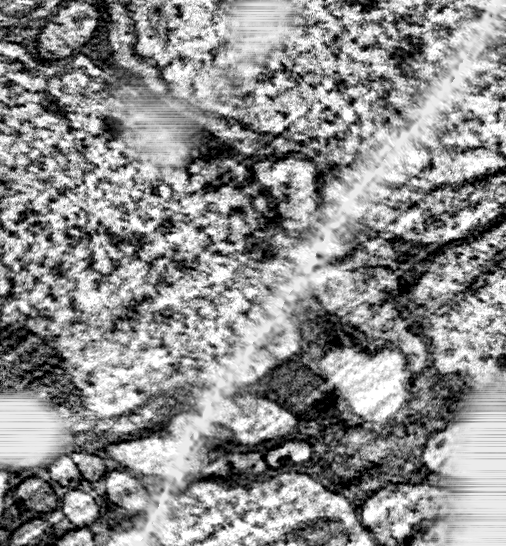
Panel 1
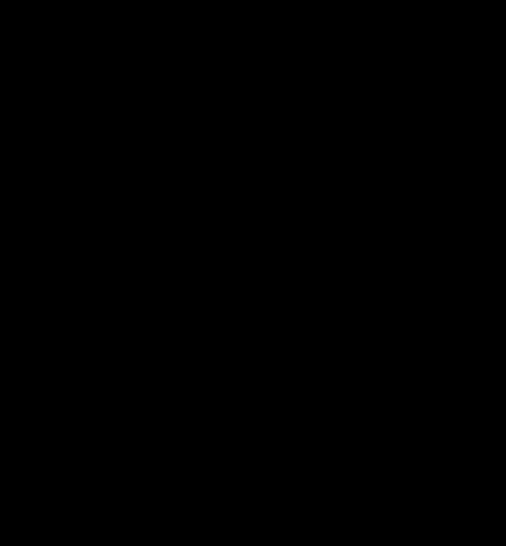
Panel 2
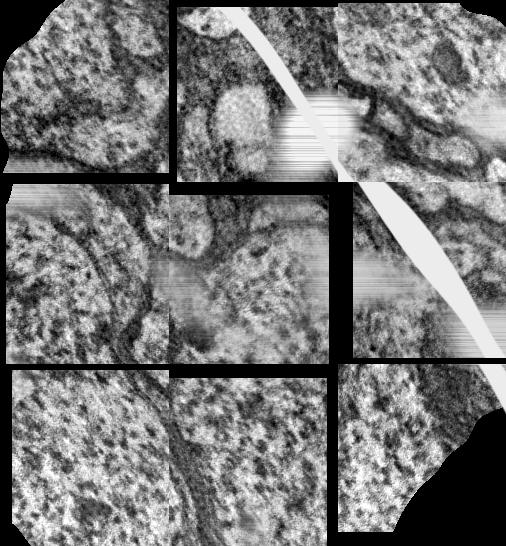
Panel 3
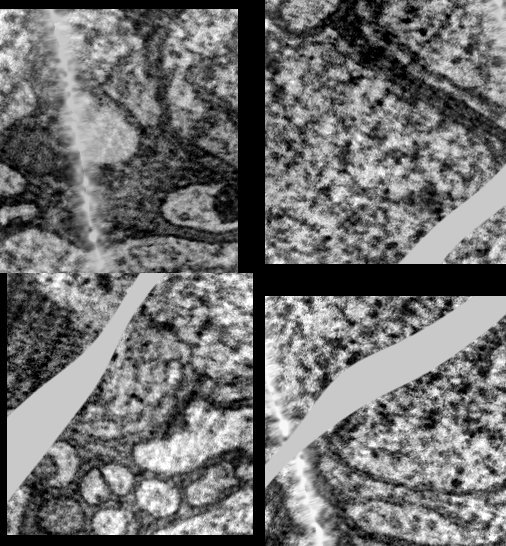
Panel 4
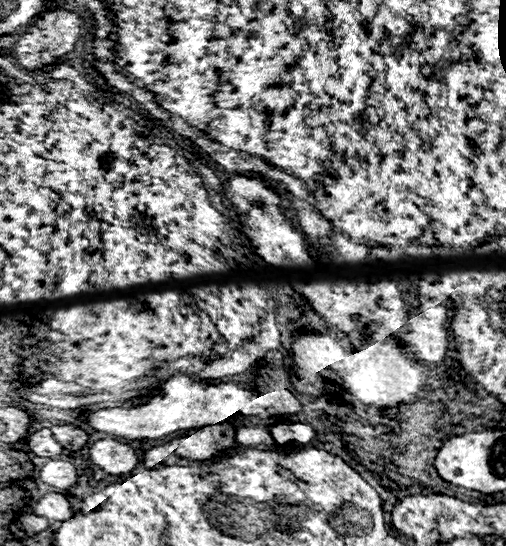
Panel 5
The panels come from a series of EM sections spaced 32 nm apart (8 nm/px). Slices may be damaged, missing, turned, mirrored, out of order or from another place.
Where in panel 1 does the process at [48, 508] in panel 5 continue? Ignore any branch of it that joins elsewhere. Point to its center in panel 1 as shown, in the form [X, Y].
[81, 544]

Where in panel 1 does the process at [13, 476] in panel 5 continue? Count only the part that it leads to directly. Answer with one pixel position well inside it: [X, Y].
[37, 495]

